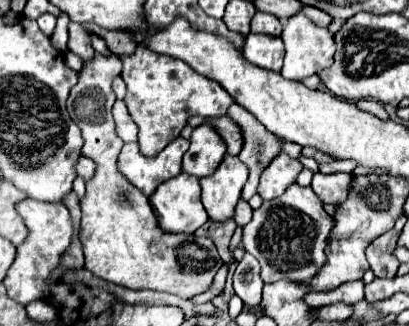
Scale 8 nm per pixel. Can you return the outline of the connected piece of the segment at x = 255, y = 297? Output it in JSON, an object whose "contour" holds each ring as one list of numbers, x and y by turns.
{"contour":[[246,252,234,272,234,292,248,308,254,308,262,302,262,286,264,280,260,278,260,266,252,258,252,254]]}

